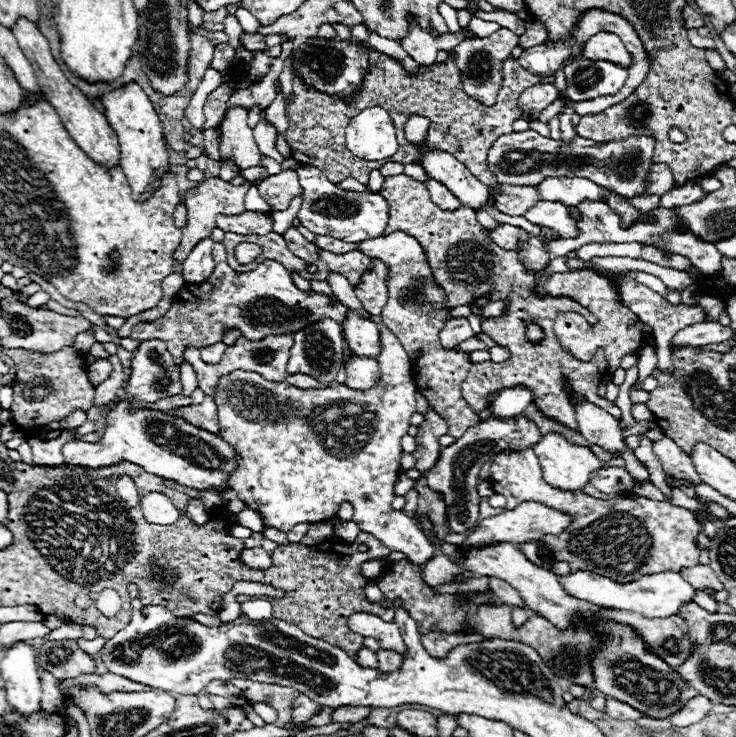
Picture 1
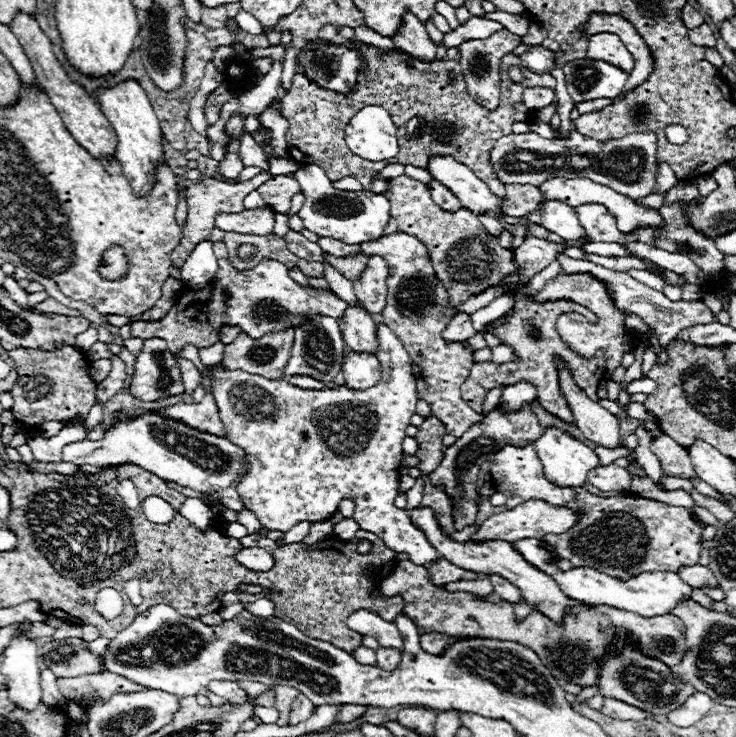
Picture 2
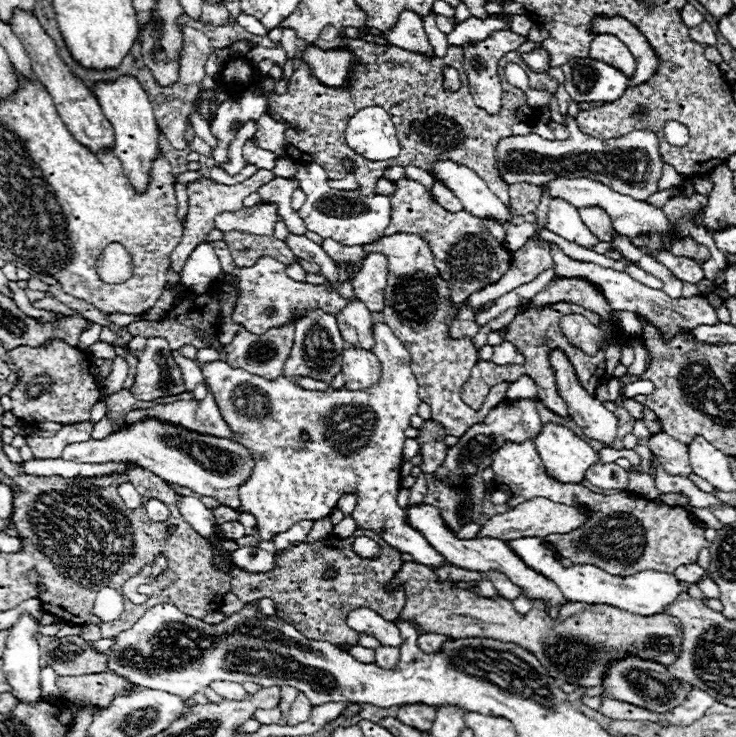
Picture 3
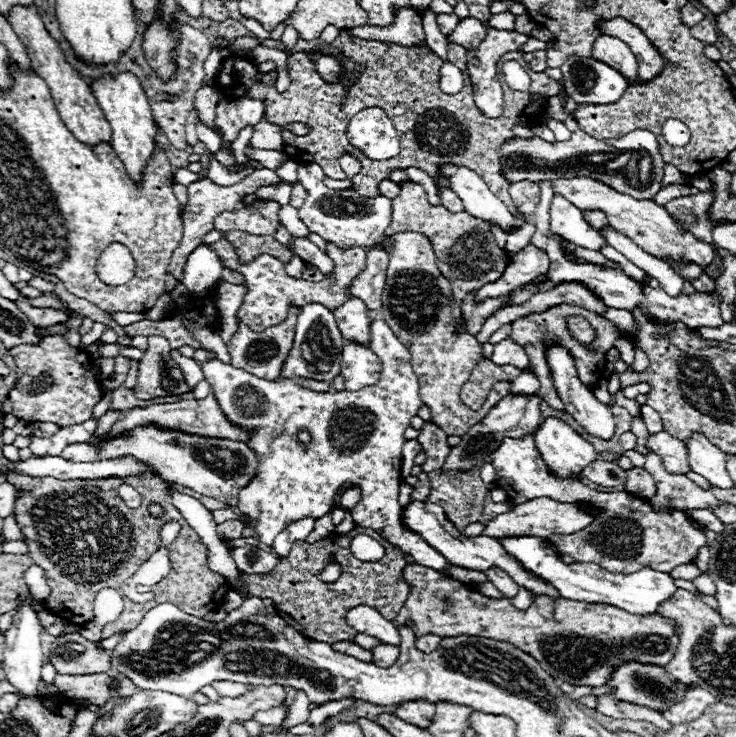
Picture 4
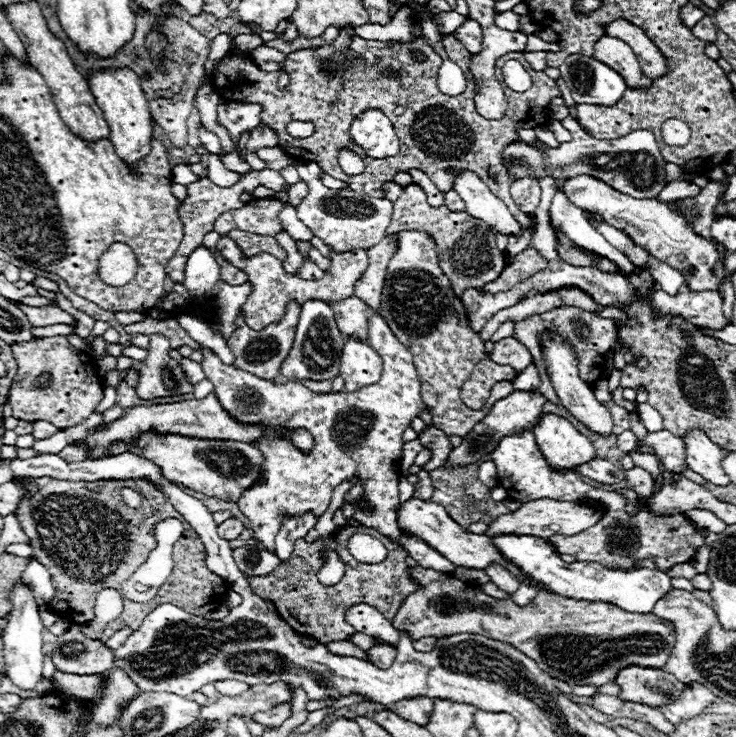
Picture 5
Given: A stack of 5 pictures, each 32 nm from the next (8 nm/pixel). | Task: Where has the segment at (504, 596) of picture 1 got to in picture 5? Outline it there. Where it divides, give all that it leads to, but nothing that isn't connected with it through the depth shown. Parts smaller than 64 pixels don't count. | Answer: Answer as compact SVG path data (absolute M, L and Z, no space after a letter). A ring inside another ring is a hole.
M490 564L490 568L486 568L486 574L490 576L492 584L496 584L502 592L512 596L518 590L518 580L506 568L500 568L498 564Z

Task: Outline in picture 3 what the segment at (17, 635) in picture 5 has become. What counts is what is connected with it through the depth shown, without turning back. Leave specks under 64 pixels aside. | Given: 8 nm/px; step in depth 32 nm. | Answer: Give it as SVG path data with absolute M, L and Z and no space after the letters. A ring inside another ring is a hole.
M24 614L10 630L2 656L2 672L18 702L34 706L40 700L40 646L36 620Z

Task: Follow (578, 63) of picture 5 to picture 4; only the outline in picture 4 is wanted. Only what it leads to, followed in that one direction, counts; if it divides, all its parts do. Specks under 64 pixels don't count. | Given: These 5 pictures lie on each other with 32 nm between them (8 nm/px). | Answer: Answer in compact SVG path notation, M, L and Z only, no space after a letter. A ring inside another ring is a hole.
M570 56L562 66L564 88L578 104L612 104L628 88L628 80L594 58Z

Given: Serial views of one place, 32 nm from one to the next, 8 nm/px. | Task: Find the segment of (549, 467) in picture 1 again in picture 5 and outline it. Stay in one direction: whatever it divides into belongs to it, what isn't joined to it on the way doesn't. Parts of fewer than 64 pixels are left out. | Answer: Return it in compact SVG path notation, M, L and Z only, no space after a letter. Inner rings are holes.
M554 414L540 418L540 422L534 426L534 438L554 470L576 470L576 466L596 458L592 442L568 420Z

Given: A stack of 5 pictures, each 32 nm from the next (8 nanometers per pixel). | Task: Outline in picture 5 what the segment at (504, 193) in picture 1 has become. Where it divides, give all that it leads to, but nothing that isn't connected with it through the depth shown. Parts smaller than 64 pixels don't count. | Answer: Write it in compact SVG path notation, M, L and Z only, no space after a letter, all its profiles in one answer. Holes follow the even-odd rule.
M522 178L522 180L512 182L510 194L520 210L524 210L526 214L532 214L540 202L540 184L538 180Z

